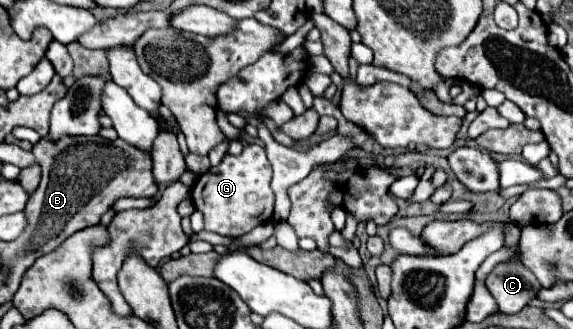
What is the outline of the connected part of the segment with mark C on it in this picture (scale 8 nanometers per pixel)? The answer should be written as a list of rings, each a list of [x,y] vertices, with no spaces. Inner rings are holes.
[[[498,264],[486,276],[486,288],[496,300],[500,312],[520,312],[538,292],[540,282],[524,264]]]

